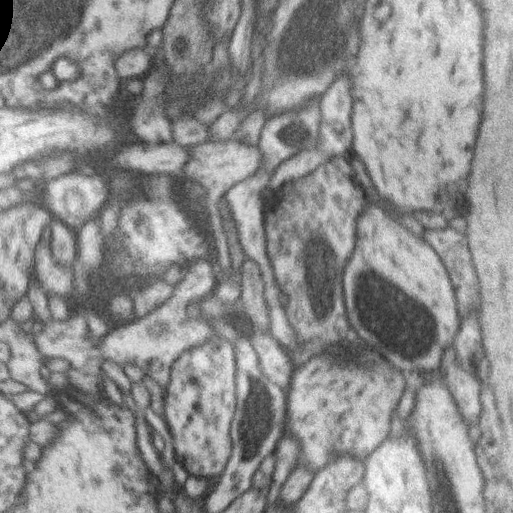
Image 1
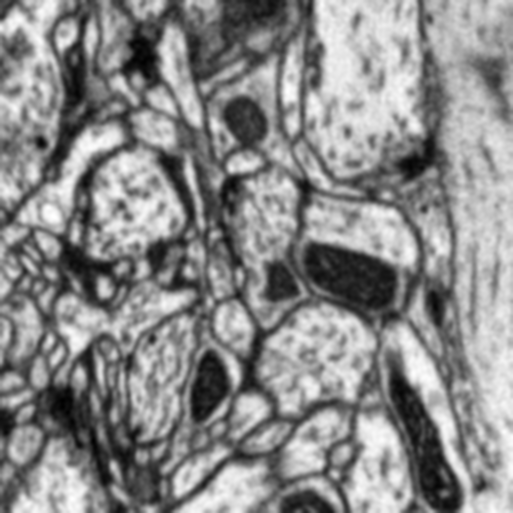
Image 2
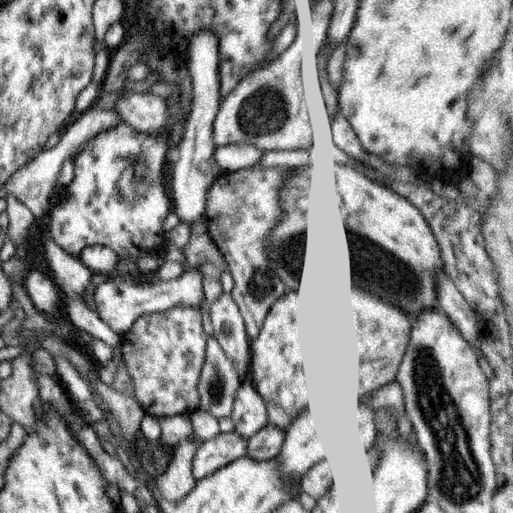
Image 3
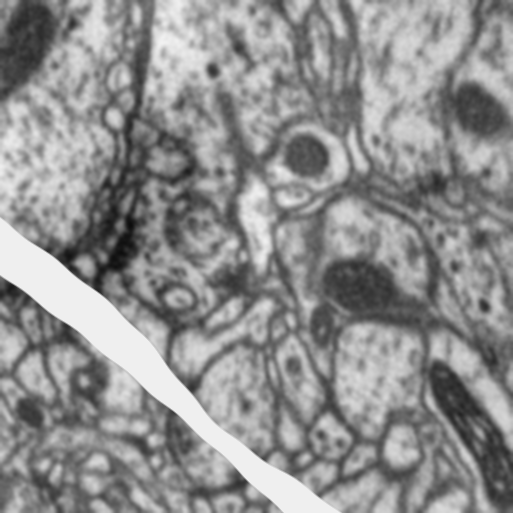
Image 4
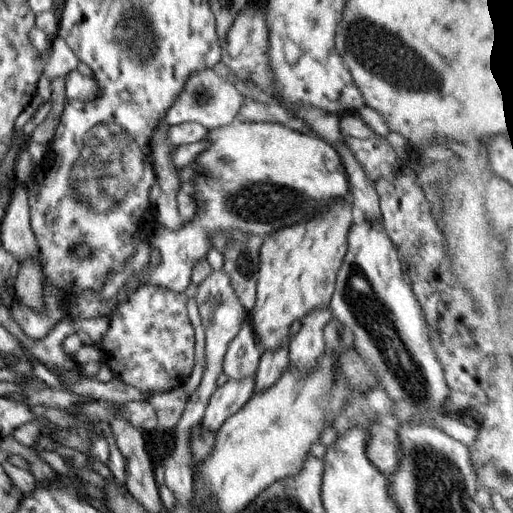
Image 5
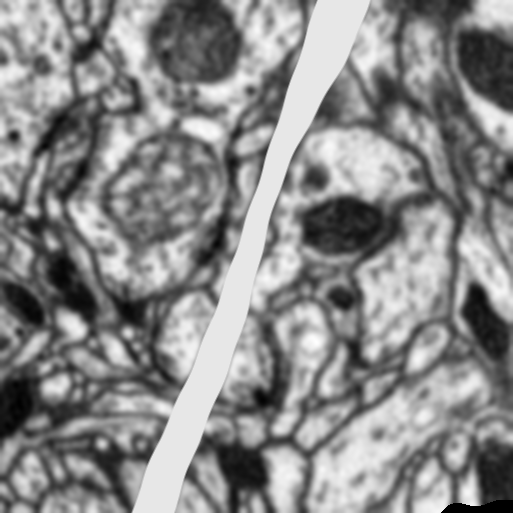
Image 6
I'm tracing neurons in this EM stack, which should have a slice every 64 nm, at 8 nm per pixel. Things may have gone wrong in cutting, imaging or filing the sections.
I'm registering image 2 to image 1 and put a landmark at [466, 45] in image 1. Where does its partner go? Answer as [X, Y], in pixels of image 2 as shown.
[403, 11]

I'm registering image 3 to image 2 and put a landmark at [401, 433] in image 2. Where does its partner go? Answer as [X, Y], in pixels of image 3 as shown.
[424, 439]

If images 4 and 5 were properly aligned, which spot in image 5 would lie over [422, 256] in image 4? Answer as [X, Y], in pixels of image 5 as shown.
[345, 174]

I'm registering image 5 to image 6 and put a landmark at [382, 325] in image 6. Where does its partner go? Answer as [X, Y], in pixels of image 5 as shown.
[276, 298]

